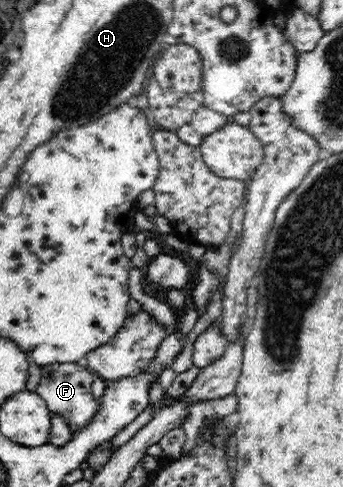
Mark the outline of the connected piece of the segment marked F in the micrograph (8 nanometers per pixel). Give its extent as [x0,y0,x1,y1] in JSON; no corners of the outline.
[33,362,98,431]

